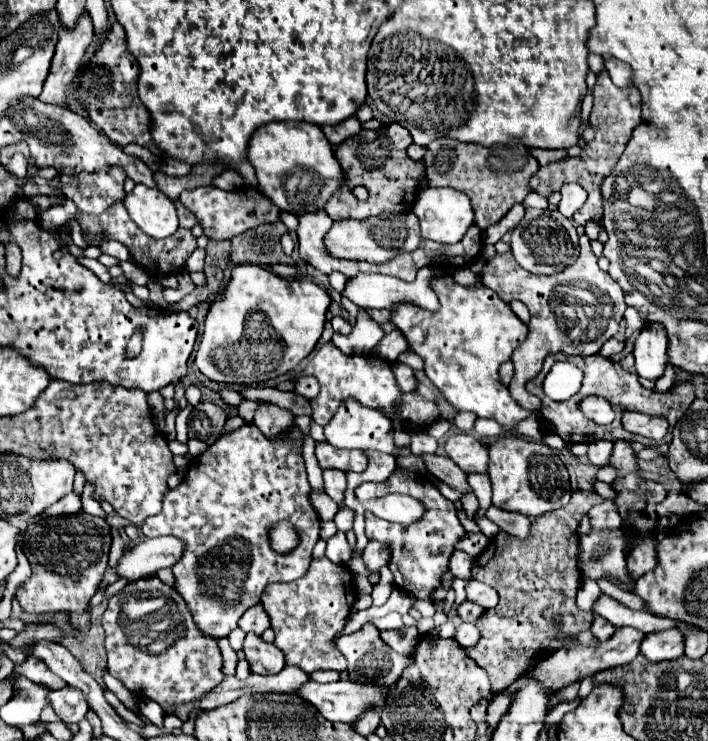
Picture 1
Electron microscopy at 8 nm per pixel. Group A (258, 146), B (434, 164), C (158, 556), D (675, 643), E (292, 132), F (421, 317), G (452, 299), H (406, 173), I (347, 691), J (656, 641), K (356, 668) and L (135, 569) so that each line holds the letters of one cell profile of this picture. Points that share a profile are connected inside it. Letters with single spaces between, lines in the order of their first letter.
A E
B
C L
D J
F G
H
I
K

